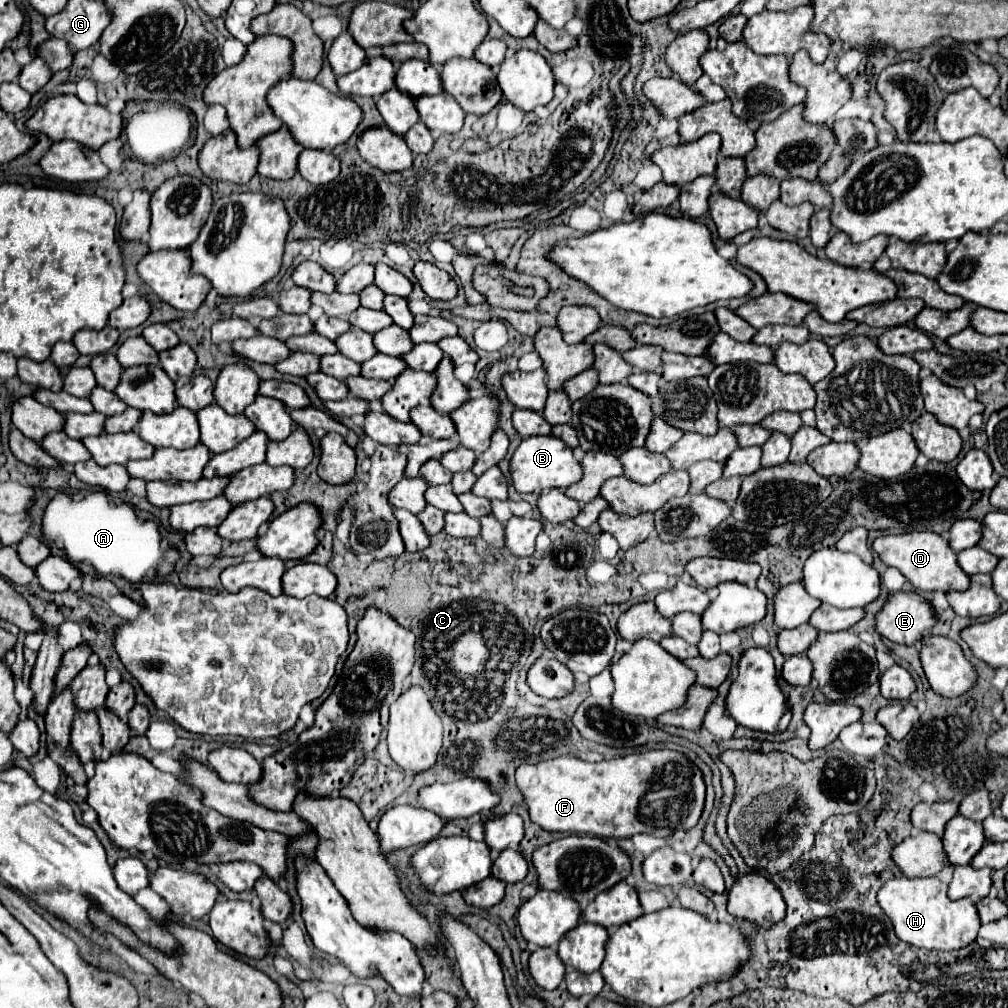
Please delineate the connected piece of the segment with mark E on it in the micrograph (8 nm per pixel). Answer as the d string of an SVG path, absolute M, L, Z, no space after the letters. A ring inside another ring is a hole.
M889 592L887 602L875 616L877 632L897 644L921 640L933 624L935 612L917 592Z

